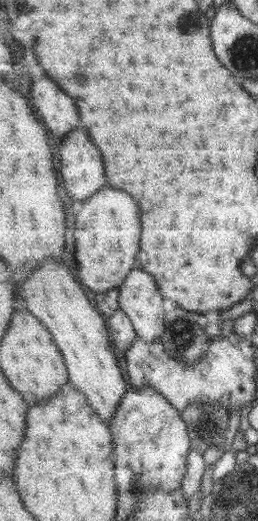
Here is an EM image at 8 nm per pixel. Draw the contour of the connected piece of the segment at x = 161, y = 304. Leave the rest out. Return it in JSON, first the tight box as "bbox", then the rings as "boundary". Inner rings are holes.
{"bbox":[119,267,168,343],"boundary":[[[135,267],[129,273],[125,283],[119,288],[119,307],[132,320],[136,333],[144,341],[154,343],[165,332],[165,315],[168,310],[167,301],[161,294],[161,289],[158,287],[154,274]]]}

